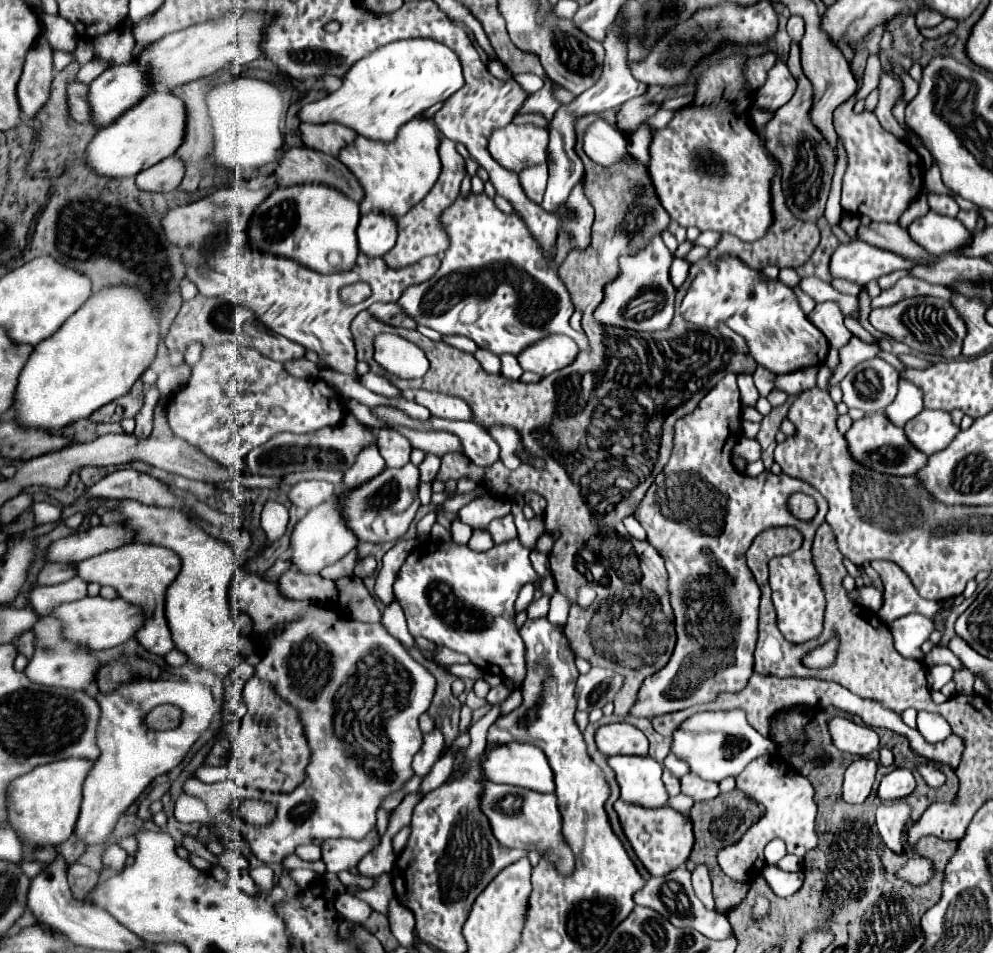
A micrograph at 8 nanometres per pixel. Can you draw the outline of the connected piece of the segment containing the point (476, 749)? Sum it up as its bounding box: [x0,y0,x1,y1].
[461,705,500,774]

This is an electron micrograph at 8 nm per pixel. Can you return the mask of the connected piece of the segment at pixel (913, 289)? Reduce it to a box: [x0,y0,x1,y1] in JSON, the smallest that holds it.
[872,275,952,307]

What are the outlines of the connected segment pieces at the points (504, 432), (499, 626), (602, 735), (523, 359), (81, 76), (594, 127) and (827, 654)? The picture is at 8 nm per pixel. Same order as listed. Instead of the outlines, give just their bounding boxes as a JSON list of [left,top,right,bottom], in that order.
[[489,426,522,469],[394,539,556,689],[596,723,648,755],[518,335,578,377],[76,59,106,85],[584,119,628,165],[802,635,840,669]]

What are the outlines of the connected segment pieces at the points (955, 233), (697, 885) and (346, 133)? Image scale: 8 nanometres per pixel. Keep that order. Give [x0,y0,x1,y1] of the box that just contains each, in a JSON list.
[[908,211,972,257],[692,865,716,911],[300,123,358,157]]

